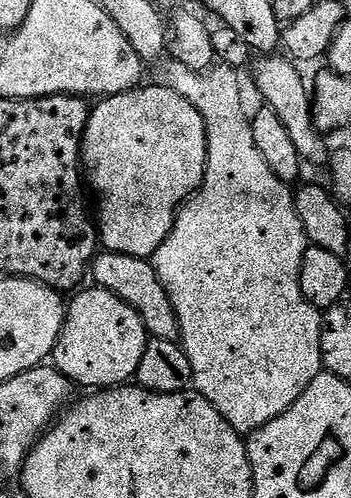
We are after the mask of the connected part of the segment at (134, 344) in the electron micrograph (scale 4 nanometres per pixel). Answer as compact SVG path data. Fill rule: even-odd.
M84 287L70 297L65 326L61 330L59 341L55 343L53 364L61 374L65 374L65 378L71 380L72 385L79 387L80 384L81 387L87 388L83 390L118 388L126 385L134 377L137 366L141 366L141 354L145 354L145 346L149 339L147 327L141 314L137 314L137 310L129 306L129 302L117 298L117 294L104 288L90 287Z

